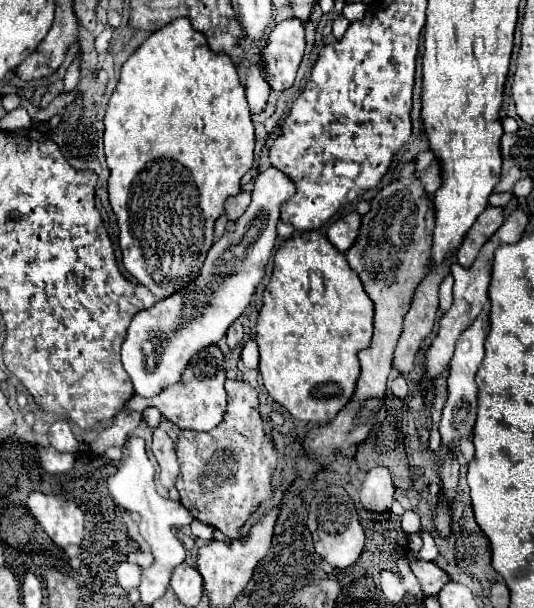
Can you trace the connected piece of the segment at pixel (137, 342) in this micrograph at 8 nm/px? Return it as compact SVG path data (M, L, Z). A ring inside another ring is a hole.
M269 167L259 173L251 205L241 219L237 219L233 227L227 227L223 237L213 243L195 283L133 317L121 349L121 361L137 395L153 397L165 387L177 383L195 353L209 345L217 345L225 337L229 325L245 311L255 287L265 275L265 265L277 239L275 225L281 215L281 205L293 193L295 185L279 169Z

